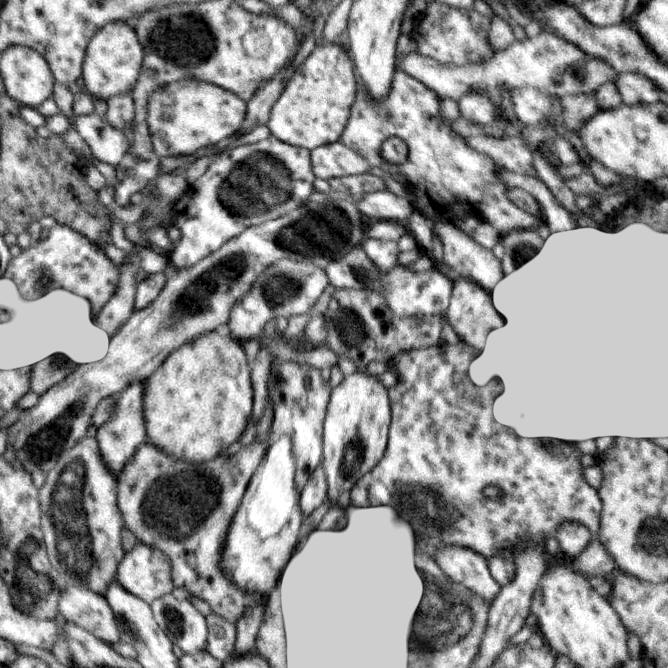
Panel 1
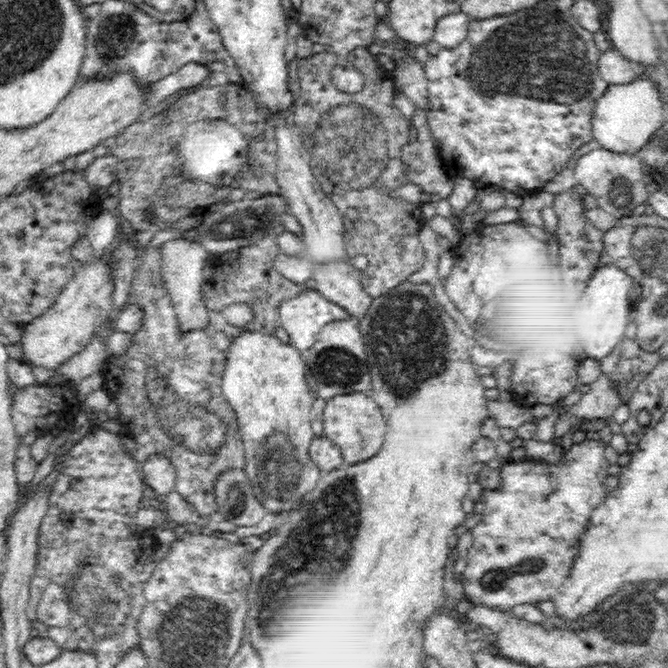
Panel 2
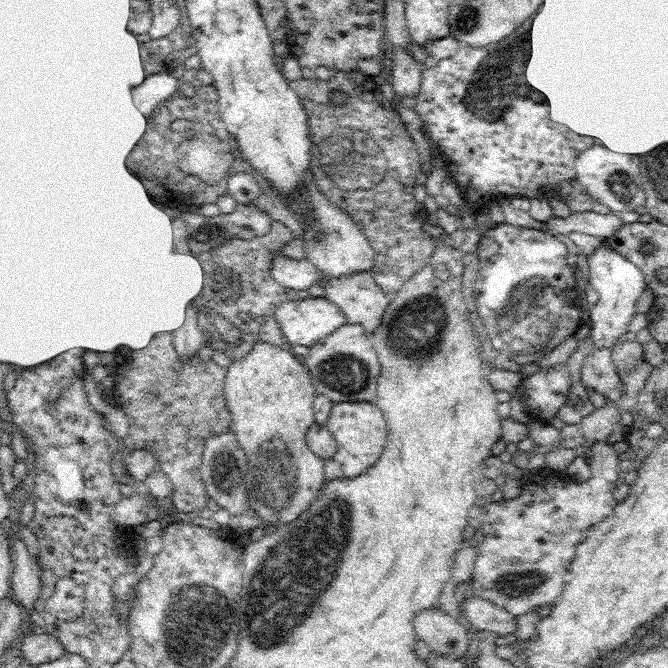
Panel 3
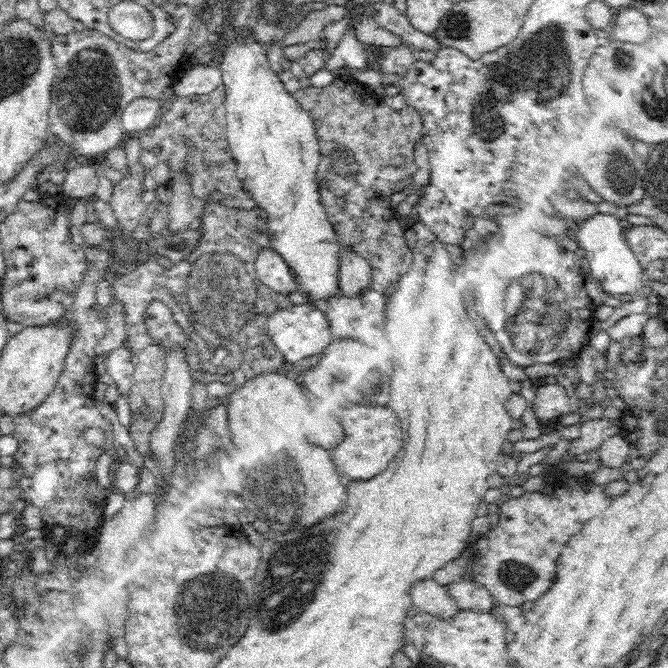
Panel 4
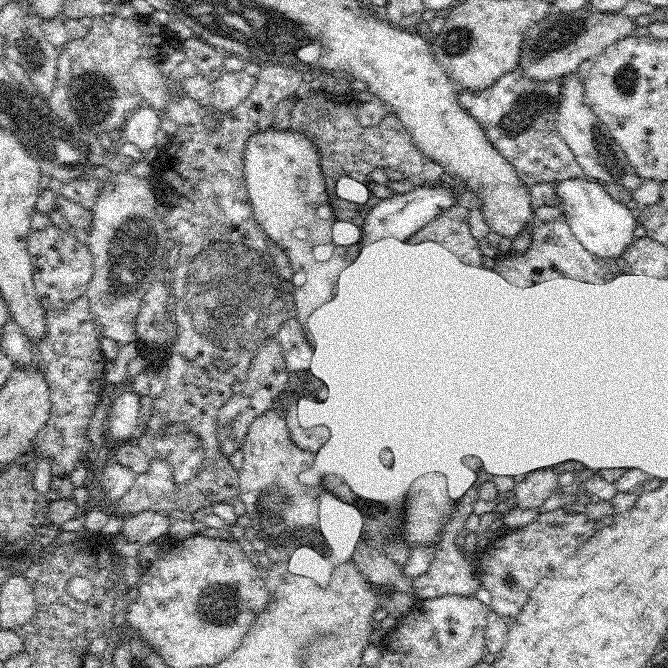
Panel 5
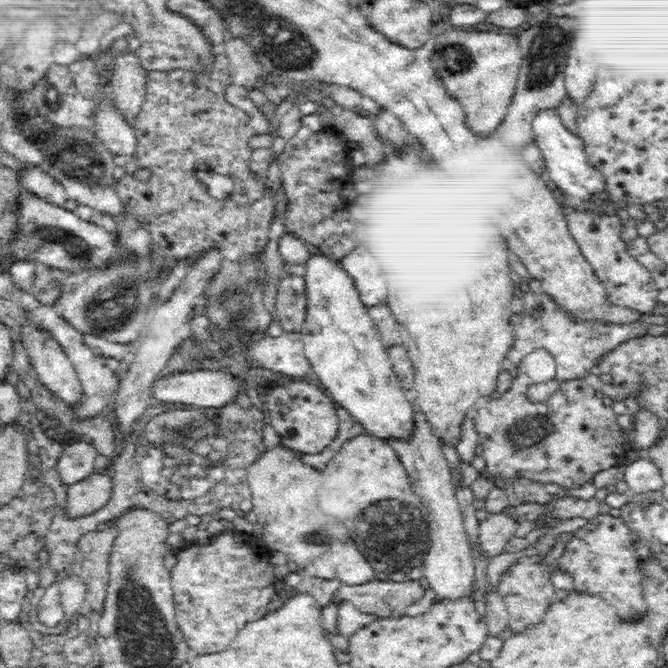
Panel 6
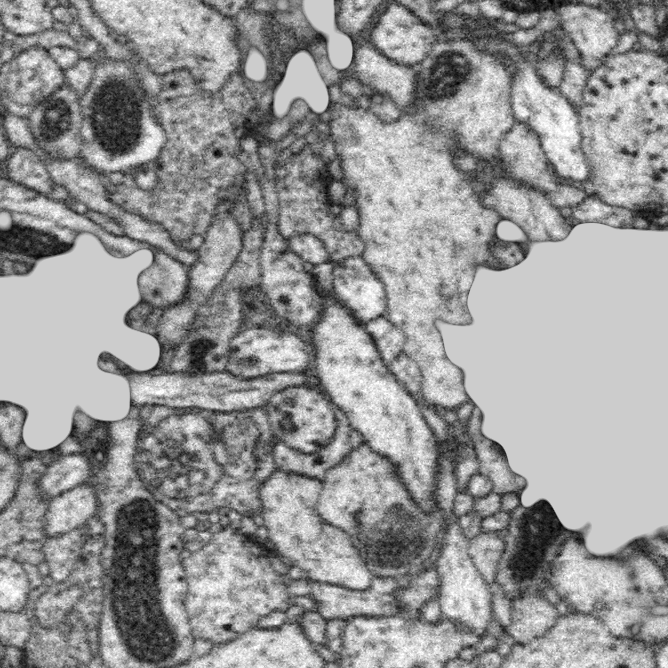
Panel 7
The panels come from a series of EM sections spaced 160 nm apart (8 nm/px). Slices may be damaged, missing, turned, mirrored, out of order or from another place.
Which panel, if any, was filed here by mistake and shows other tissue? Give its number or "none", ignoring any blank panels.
1

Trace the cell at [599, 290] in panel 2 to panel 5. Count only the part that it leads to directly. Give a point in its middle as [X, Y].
[604, 227]

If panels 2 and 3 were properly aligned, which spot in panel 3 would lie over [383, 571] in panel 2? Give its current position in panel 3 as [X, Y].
[387, 578]

